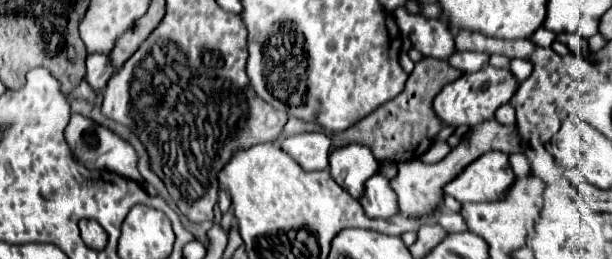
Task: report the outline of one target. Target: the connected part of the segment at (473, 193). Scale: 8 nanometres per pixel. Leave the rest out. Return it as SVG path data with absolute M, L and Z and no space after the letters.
M492 150L470 162L470 166L444 186L444 192L458 202L488 202L500 198L514 178L508 154Z

